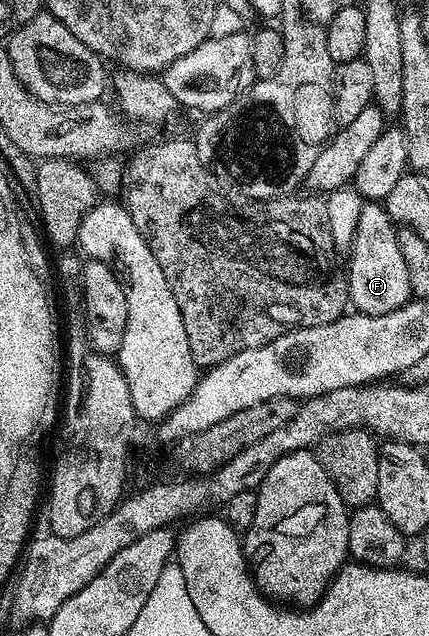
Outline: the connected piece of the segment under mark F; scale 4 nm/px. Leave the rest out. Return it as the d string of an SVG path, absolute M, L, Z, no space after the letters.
M364 201L349 254L351 254L351 263L345 266L347 296L350 305L358 313L381 316L412 301L409 268L405 264L405 256L401 256L397 223L391 219L382 201Z

